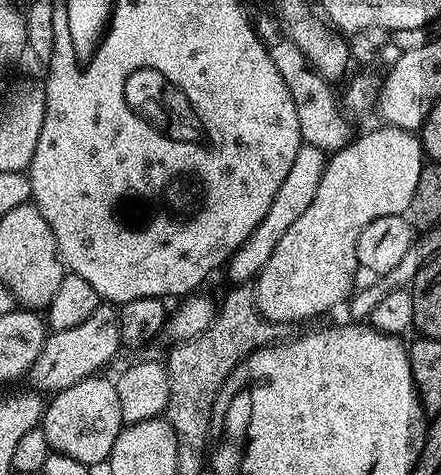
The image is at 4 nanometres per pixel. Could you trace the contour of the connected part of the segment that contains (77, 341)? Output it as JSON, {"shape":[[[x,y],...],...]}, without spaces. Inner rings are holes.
{"shape":[[[100,305],[84,325],[76,325],[72,329],[50,331],[44,345],[30,366],[28,379],[33,386],[43,393],[53,393],[68,389],[68,385],[76,385],[76,381],[89,379],[91,375],[99,374],[114,359],[114,354],[120,351],[122,338],[118,313],[113,306]]]}

